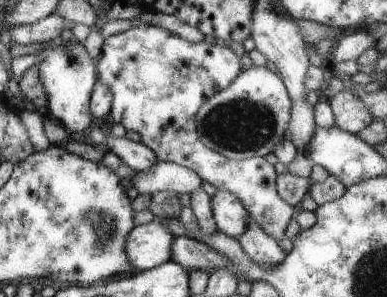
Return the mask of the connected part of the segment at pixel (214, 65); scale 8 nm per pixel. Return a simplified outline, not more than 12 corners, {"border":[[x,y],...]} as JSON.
{"border":[[141,25],[105,39],[110,113],[159,161],[238,196],[277,242],[295,210],[265,157],[207,148],[226,44]]}

